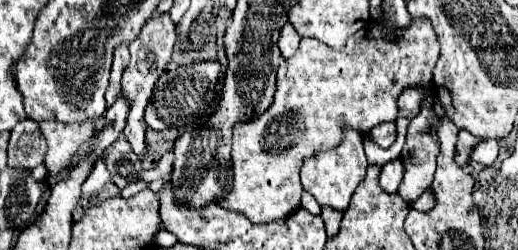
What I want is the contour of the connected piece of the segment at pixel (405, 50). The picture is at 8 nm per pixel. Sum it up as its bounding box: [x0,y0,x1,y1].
[217,22,439,224]

